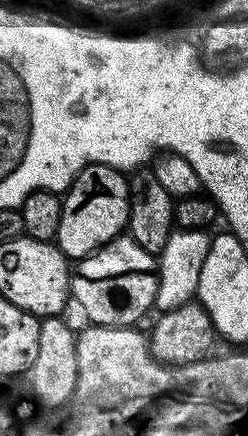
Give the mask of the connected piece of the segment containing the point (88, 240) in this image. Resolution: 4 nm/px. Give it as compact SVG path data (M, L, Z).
M98 162L84 166L64 191L61 199L63 217L55 244L70 260L85 259L123 234L129 225L129 178L114 166Z

